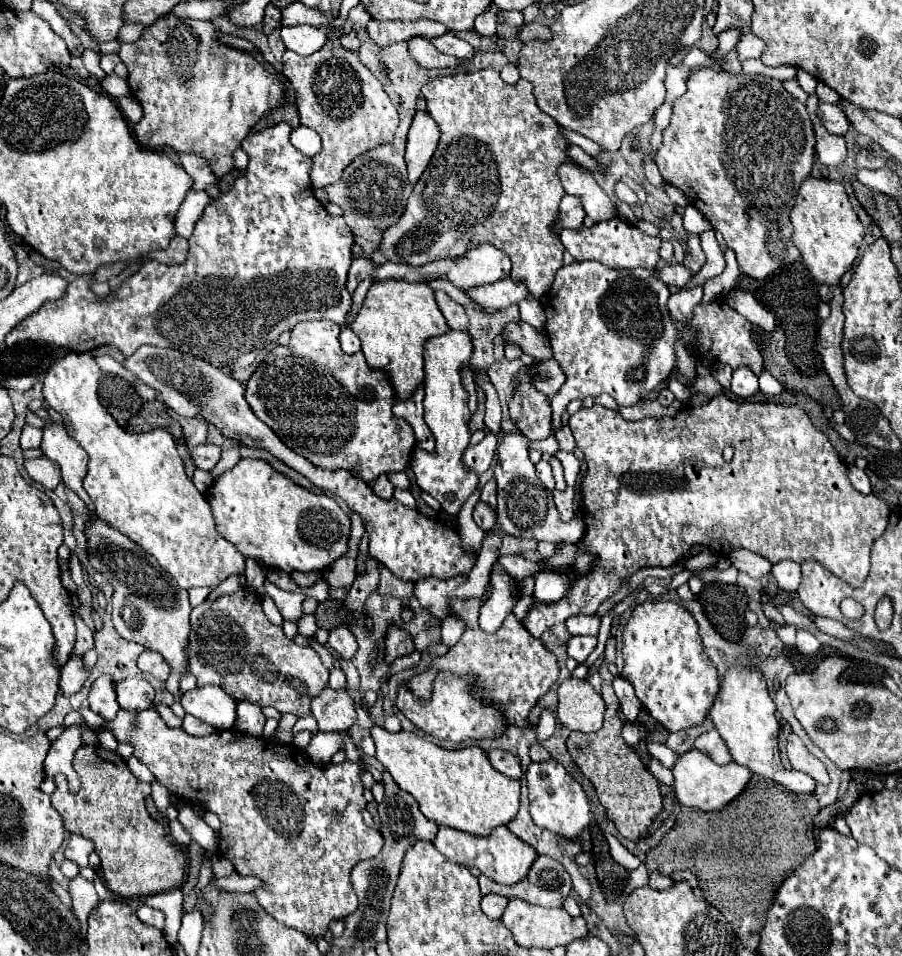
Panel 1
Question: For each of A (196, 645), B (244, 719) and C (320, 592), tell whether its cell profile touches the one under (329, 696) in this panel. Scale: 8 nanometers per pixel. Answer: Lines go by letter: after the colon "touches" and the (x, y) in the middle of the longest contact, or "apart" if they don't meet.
A: touches (315, 697)
B: apart
C: apart

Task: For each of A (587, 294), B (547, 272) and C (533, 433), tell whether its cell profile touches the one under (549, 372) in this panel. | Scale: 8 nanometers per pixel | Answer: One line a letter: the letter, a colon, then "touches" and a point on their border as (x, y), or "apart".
A: touches (564, 375)
B: apart
C: touches (539, 391)

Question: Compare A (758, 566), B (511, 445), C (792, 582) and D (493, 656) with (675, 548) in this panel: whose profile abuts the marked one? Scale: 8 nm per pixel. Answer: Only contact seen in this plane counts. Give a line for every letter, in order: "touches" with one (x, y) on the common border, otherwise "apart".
A: touches (750, 551)
B: touches (575, 540)
C: touches (787, 559)
D: touches (529, 631)

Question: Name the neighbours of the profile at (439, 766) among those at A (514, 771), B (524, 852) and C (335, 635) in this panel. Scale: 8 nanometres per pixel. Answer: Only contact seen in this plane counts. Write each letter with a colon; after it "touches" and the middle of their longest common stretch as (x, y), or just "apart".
A: touches (498, 771)
B: touches (473, 833)
C: apart

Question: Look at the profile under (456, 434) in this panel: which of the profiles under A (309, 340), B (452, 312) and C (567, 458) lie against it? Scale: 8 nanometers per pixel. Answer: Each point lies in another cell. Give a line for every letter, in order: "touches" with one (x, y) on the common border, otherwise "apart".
A: touches (411, 456)
B: touches (458, 329)
C: apart

